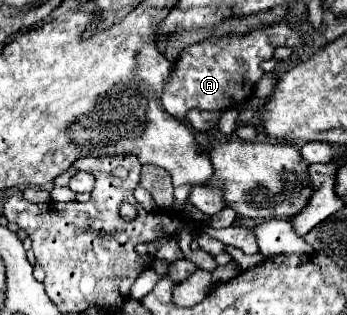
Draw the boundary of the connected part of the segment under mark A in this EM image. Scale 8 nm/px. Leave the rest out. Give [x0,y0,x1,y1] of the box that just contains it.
[162,21,300,117]

